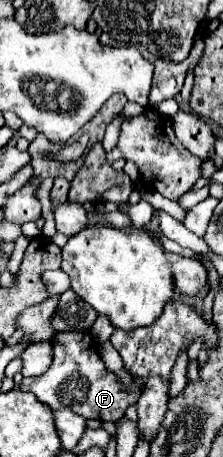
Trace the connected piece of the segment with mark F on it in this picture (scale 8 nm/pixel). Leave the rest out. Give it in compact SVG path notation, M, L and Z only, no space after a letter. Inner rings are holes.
M60 332L58 336L52 338L52 344L54 344L52 366L48 368L48 372L44 372L44 376L24 378L22 390L32 392L40 402L48 404L52 412L56 408L70 408L72 412L76 412L86 420L102 420L102 422L122 420L126 408L130 404L136 404L136 400L140 398L138 386L142 384L142 380L136 378L132 390L126 392L118 376L104 366L88 332Z

